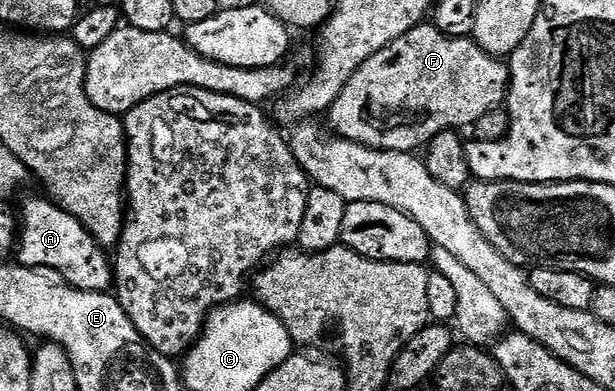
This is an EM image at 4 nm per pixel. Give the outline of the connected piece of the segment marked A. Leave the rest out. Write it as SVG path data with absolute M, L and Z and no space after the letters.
M41 197L28 199L22 206L22 214L20 210L17 265L53 272L66 285L73 286L76 290L109 291L115 285L115 280L114 267L107 251L99 246L80 224L80 220L76 220L76 216L61 210L49 197Z

